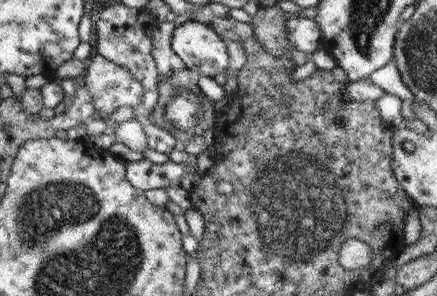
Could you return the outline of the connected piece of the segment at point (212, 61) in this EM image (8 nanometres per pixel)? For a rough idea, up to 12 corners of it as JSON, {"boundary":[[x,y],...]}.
{"boundary":[[203,21],[176,25],[175,56],[196,76],[229,66],[219,32]]}

